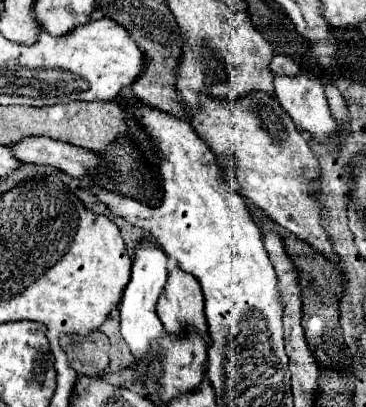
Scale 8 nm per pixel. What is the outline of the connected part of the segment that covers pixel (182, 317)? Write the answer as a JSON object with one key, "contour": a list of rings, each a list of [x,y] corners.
{"contour":[[[180,269],[170,271],[168,283],[158,299],[158,317],[162,319],[164,329],[170,337],[198,333],[200,337],[206,339],[210,347],[212,339],[204,315],[202,289],[192,275]]]}

